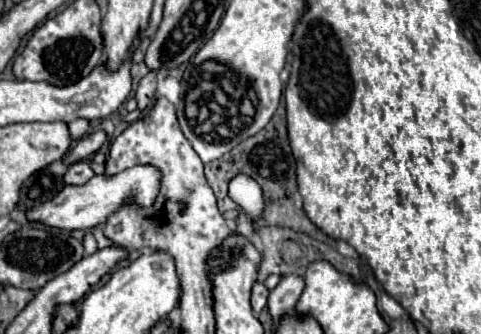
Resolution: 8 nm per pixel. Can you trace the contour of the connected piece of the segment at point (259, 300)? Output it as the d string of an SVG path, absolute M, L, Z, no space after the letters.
M255 282L253 294L251 294L251 306L253 306L253 312L255 312L255 314L259 314L259 312L265 308L267 296L269 296L269 290L267 290L261 282Z

